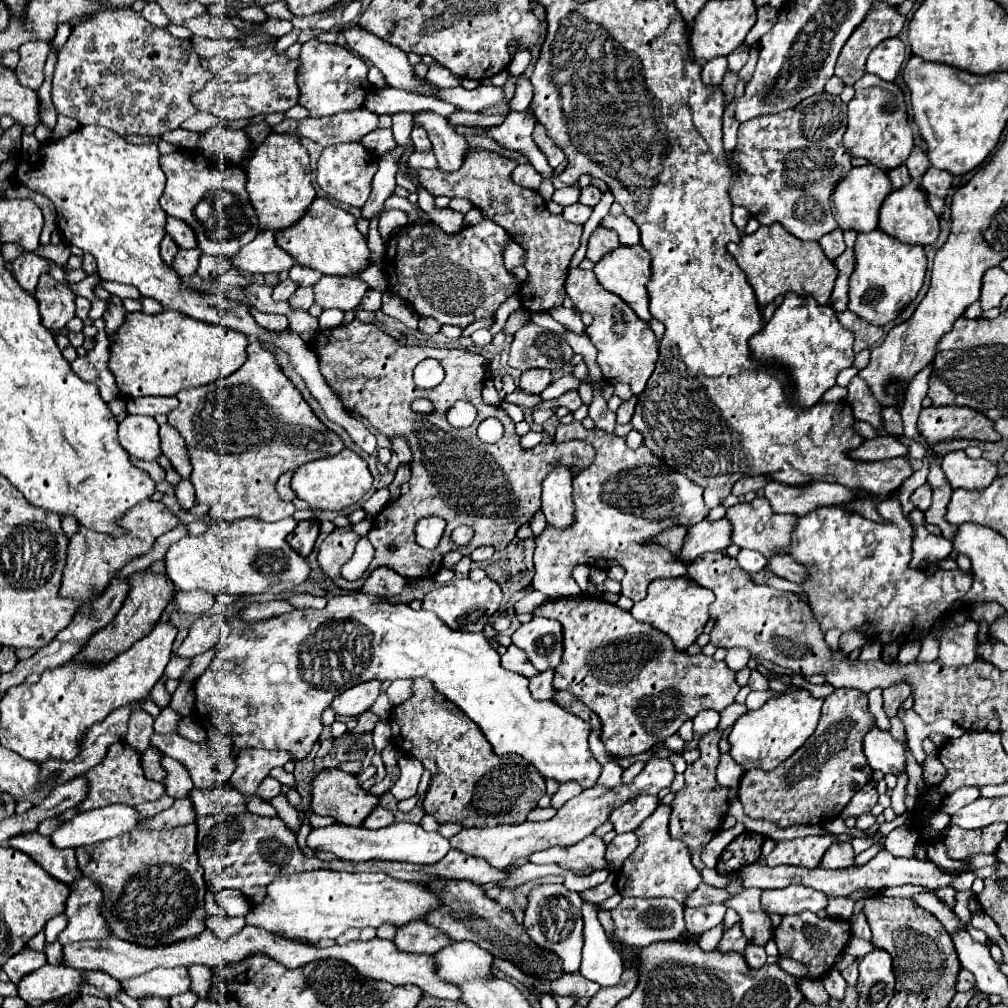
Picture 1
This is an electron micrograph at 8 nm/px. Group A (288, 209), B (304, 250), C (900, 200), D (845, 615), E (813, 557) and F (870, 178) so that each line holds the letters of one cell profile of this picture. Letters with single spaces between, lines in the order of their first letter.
A
B
C
D E
F

